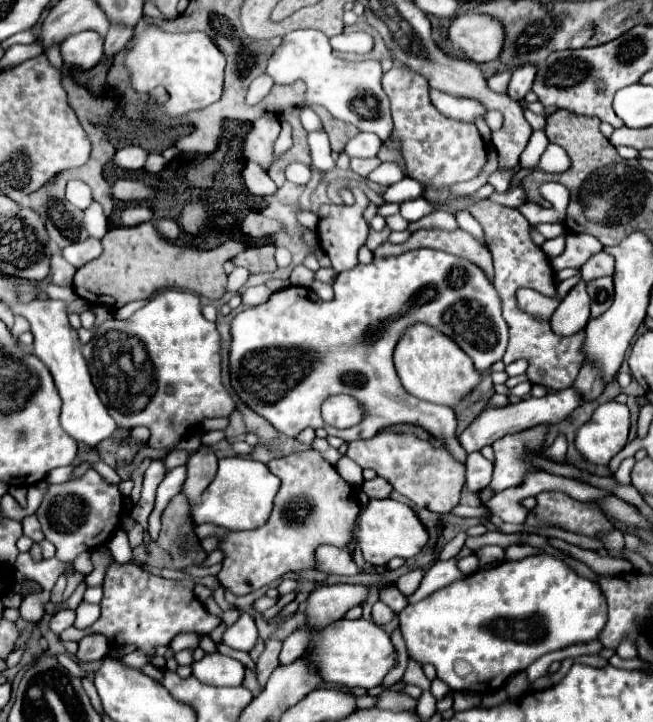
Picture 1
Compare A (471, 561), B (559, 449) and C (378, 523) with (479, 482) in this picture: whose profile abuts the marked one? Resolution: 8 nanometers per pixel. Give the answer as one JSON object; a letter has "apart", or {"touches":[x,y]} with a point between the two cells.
{"A":"apart","B":"apart","C":"apart"}

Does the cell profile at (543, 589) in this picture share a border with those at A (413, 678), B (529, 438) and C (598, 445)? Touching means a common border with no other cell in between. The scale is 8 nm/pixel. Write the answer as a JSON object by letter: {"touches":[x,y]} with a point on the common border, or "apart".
{"A":{"touches":[416,662]},"B":"apart","C":"apart"}

